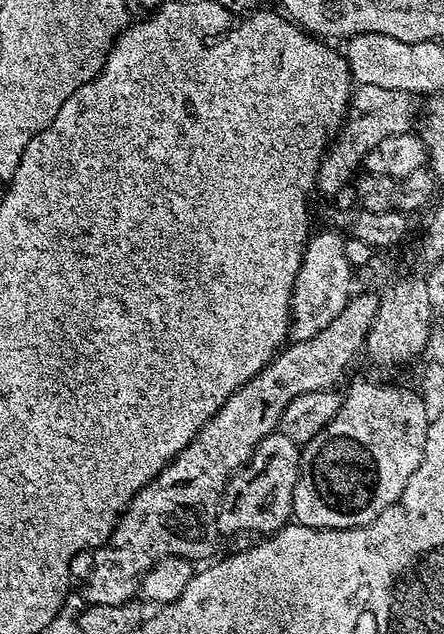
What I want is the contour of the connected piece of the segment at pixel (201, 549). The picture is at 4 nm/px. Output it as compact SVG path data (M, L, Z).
M366 291L363 295L355 294L344 305L344 313L328 325L328 329L320 329L316 337L308 337L308 341L291 342L283 346L265 369L256 377L248 380L244 386L238 387L224 405L205 425L192 437L189 445L168 464L161 473L152 477L148 485L144 485L132 497L132 501L122 512L114 527L112 538L93 552L94 564L90 567L90 588L87 589L87 600L91 604L120 605L121 602L133 600L139 594L142 578L160 560L169 555L179 555L191 561L209 560L214 551L214 542L220 536L218 525L218 508L222 501L222 488L232 478L235 471L240 470L252 457L254 448L260 445L264 437L278 430L281 414L294 397L312 390L329 391L334 382L350 367L350 362L365 348L366 335L372 329L374 318L378 312L377 294Z

